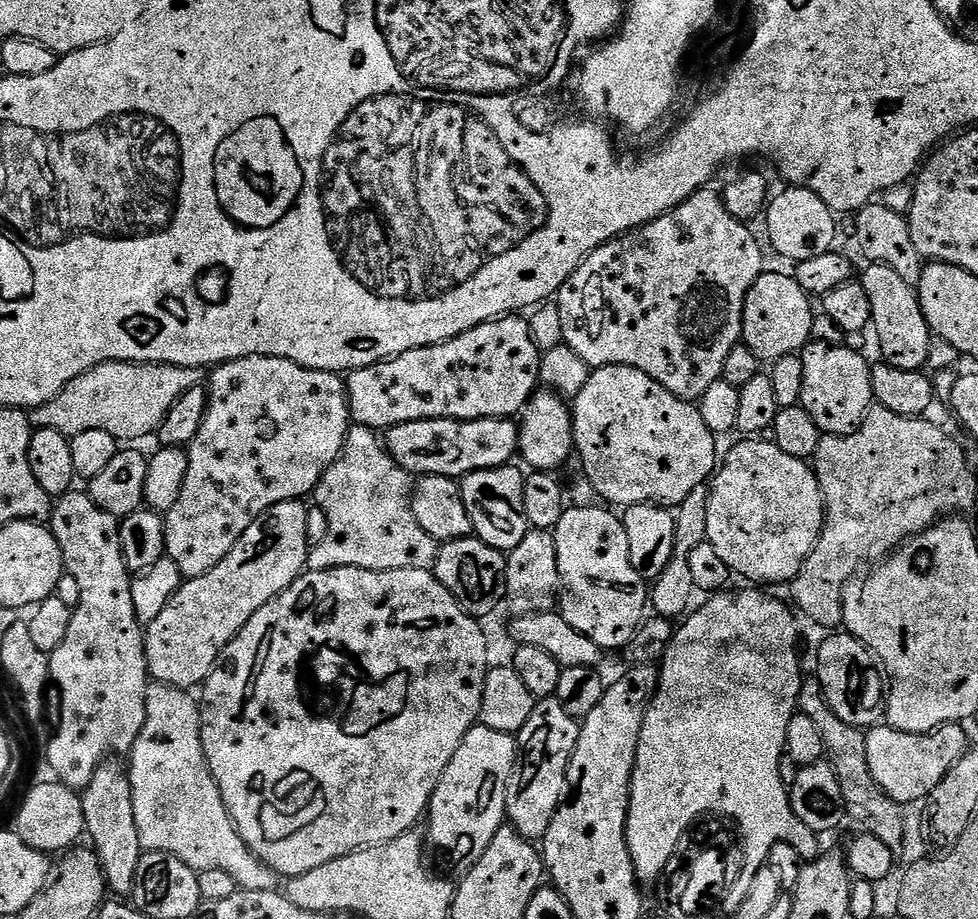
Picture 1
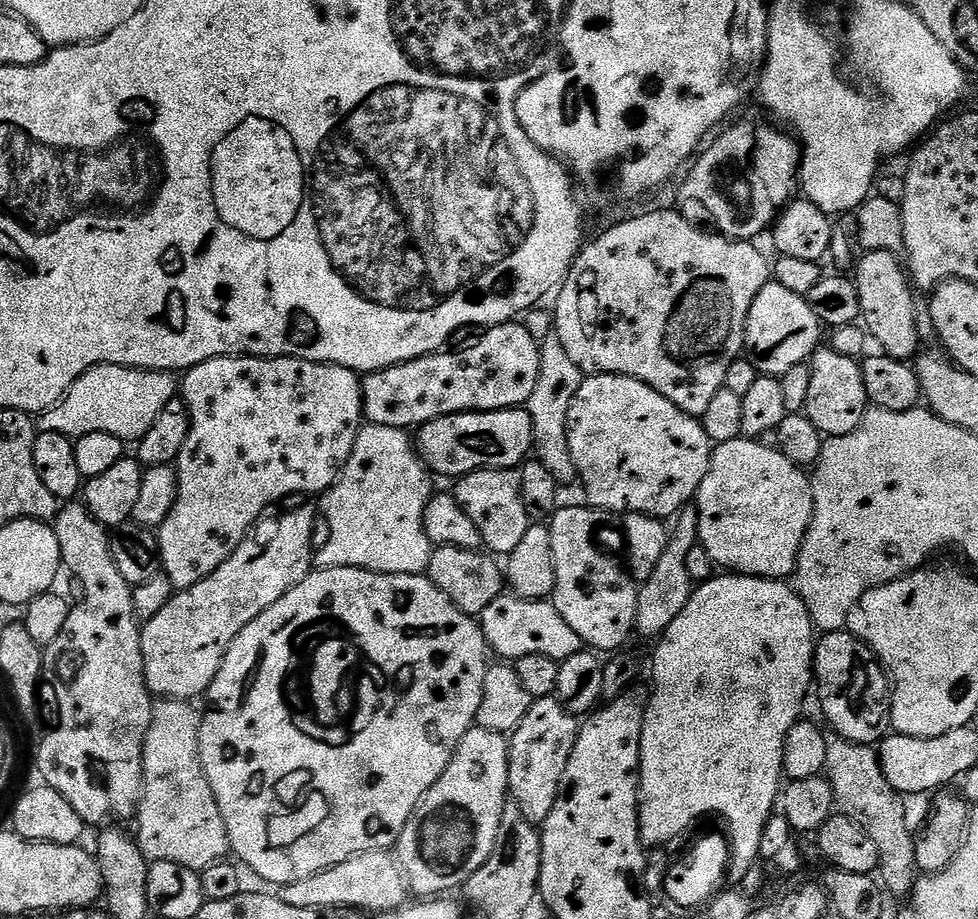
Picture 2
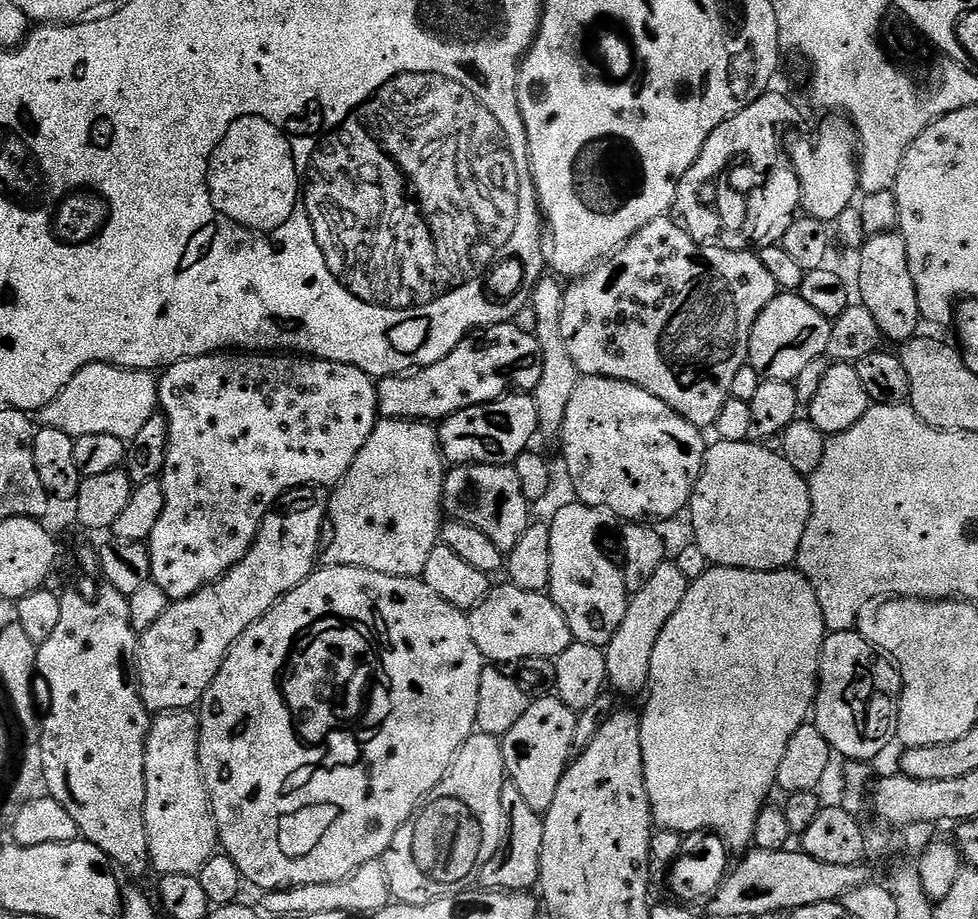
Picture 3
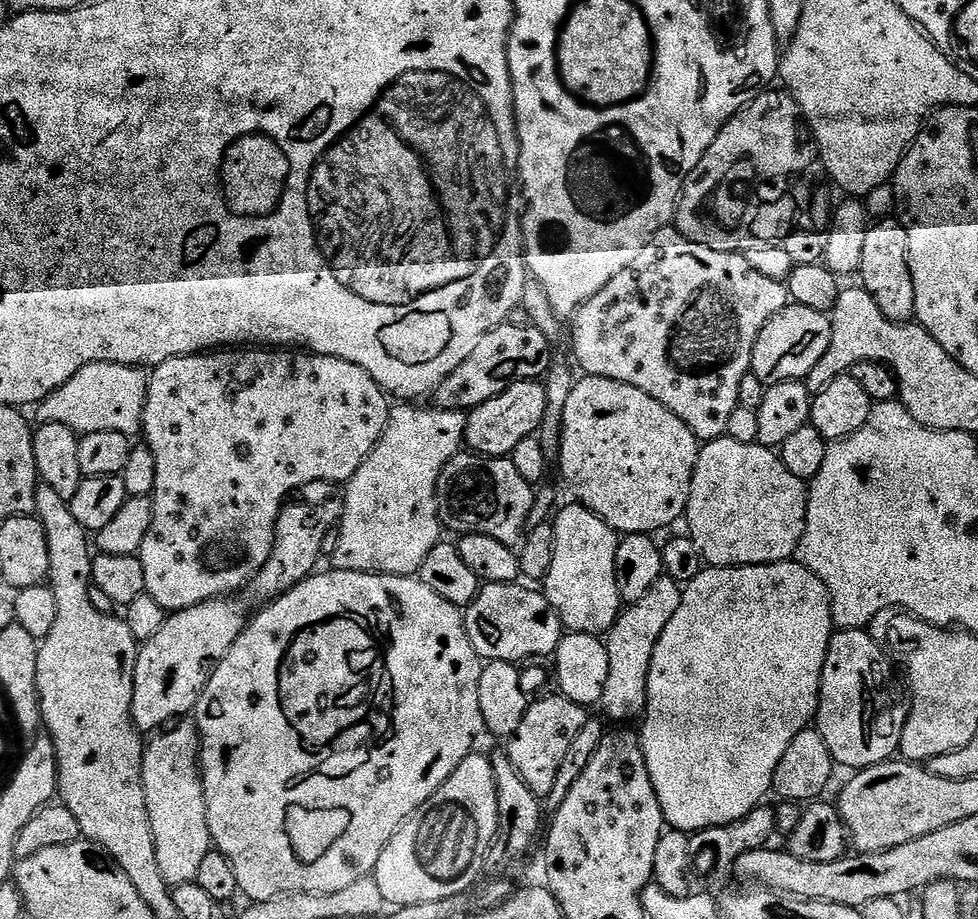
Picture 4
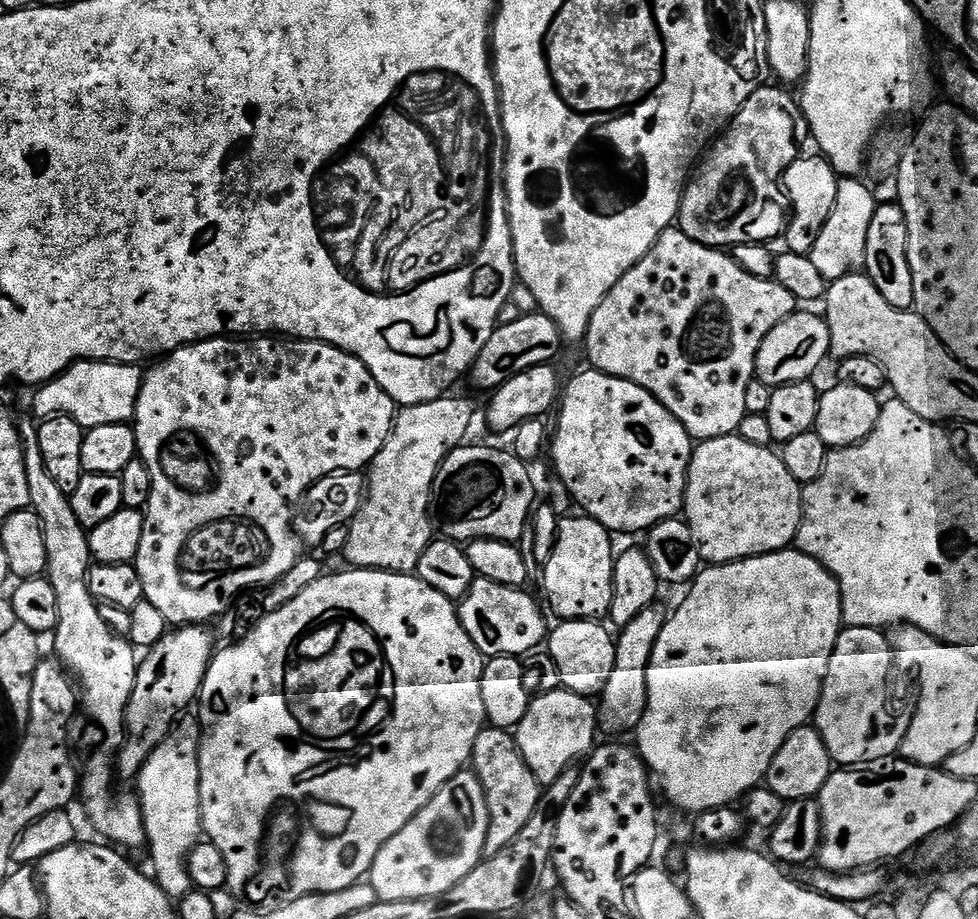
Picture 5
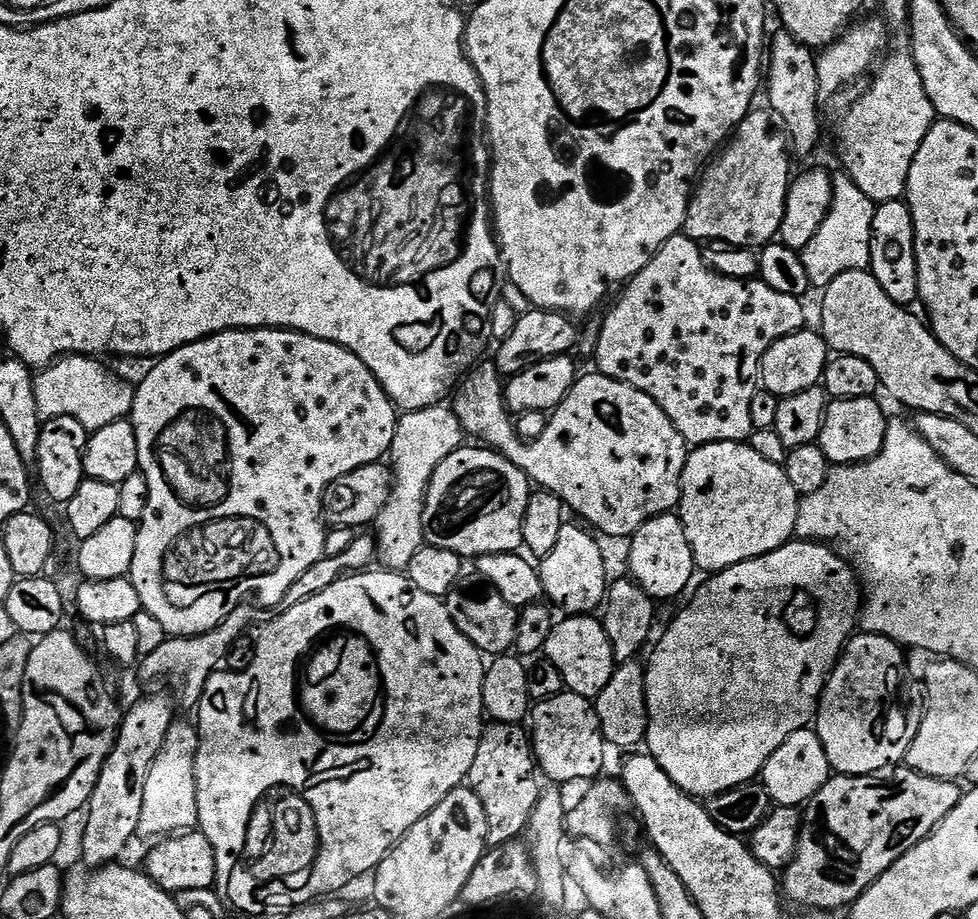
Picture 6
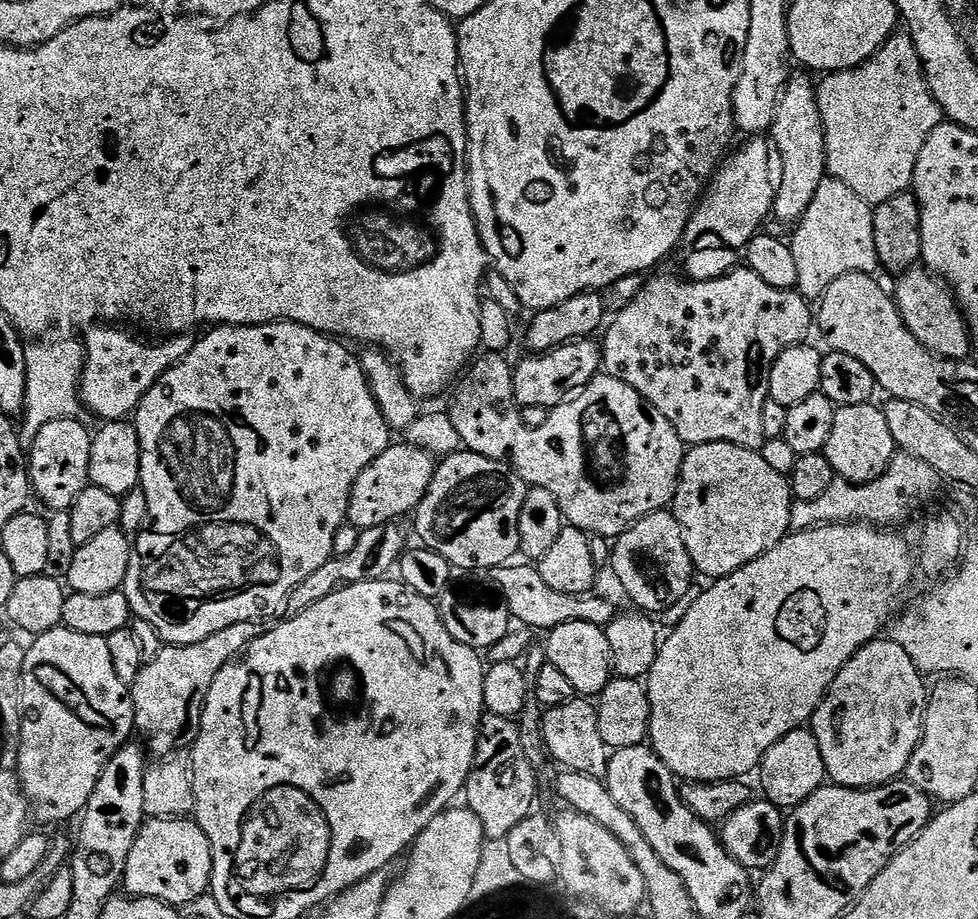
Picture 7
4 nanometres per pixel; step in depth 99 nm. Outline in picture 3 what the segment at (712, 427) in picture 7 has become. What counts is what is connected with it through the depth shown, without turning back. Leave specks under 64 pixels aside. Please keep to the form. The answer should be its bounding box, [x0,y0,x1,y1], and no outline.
[562,216,778,430]

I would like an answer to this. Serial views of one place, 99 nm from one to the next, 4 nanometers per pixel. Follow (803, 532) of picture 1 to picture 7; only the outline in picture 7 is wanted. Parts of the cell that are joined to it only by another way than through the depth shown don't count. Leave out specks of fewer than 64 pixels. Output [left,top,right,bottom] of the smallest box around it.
[670,444,793,578]

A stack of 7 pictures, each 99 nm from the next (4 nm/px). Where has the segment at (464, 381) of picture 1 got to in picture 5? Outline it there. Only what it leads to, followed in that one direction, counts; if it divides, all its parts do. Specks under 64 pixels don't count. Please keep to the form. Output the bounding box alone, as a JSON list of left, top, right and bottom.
[470,314,562,390]

